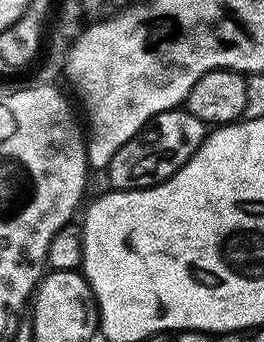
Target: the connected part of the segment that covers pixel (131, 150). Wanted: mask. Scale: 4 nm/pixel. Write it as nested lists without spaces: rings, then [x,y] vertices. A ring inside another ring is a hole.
[[[187,108],[171,109],[162,111],[157,117],[153,117],[134,139],[130,139],[121,147],[114,159],[109,163],[106,176],[113,190],[118,189],[148,189],[152,185],[161,185],[169,177],[173,177],[180,168],[186,164],[190,158],[198,151],[198,147],[204,142],[206,136],[206,126],[203,121],[199,121],[194,115],[190,115]]]

